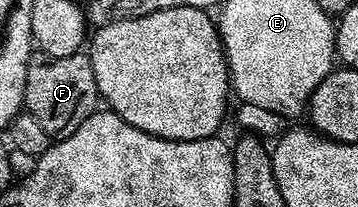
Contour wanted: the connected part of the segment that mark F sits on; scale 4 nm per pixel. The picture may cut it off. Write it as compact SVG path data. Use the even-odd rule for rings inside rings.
M80 51L68 58L43 55L29 63L29 75L25 75L25 109L33 115L33 119L37 119L37 123L41 123L41 127L45 127L45 135L55 141L64 141L69 135L73 135L77 127L81 127L81 123L85 123L85 119L96 112L98 105L95 104L100 104L100 101L97 79L93 75L93 63L86 52Z

